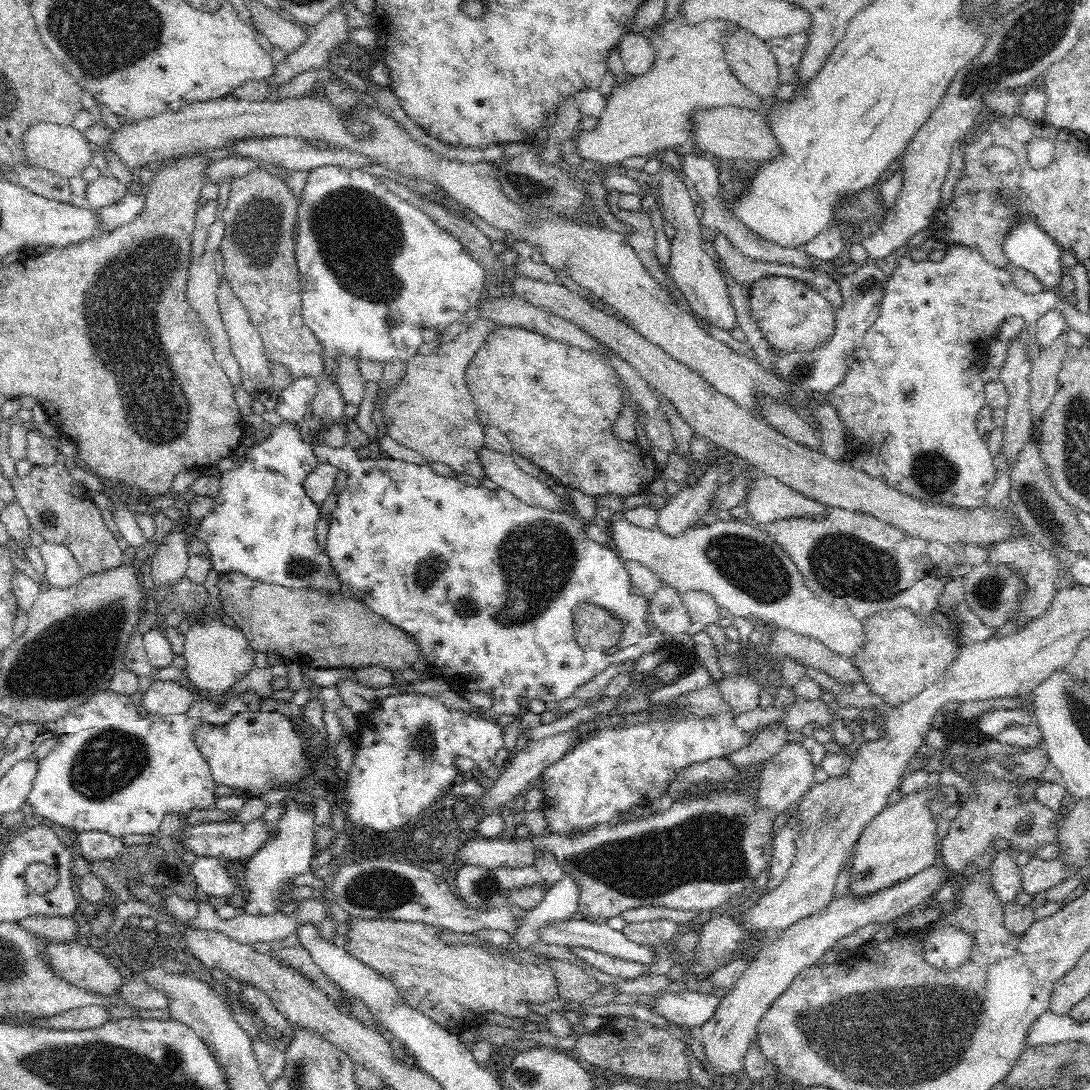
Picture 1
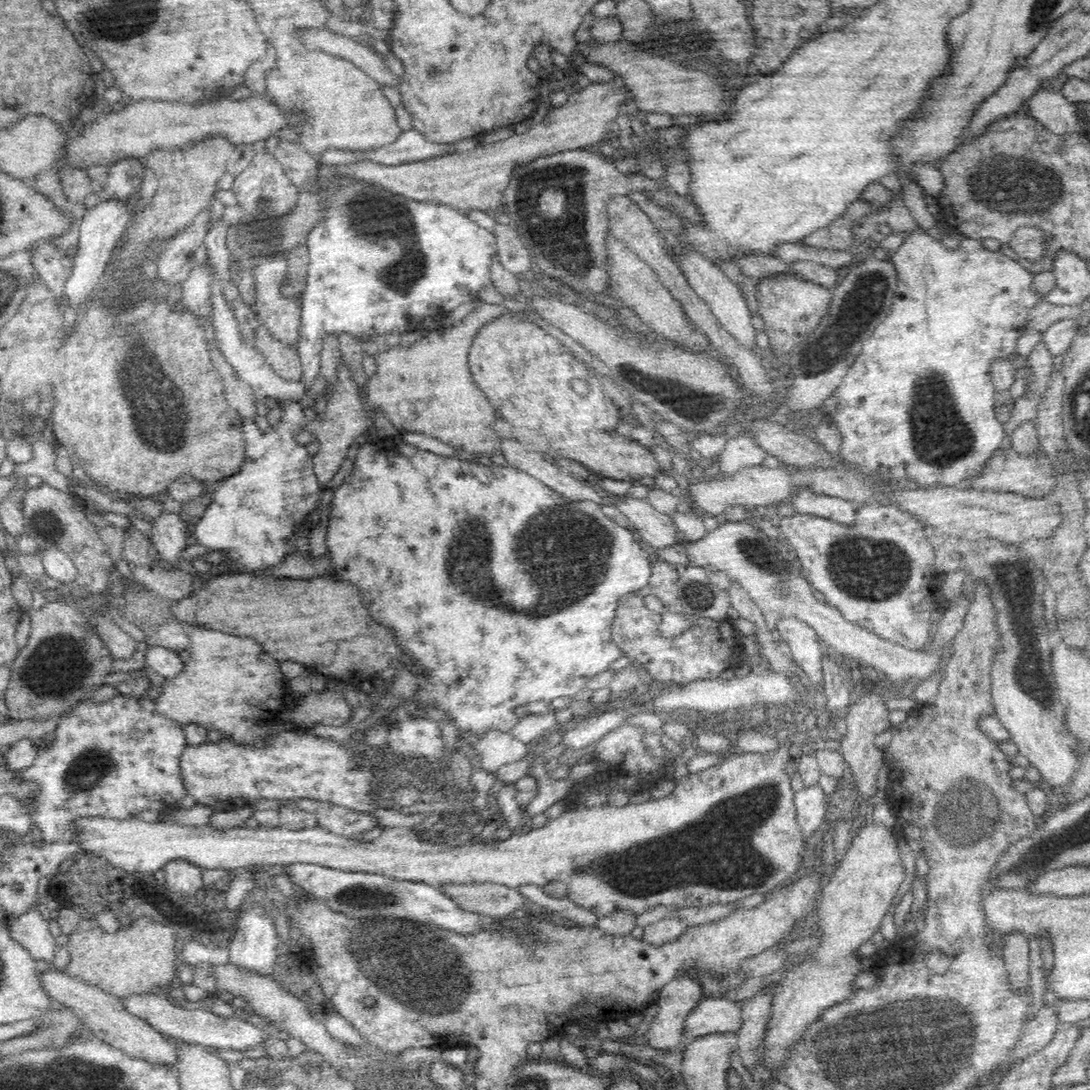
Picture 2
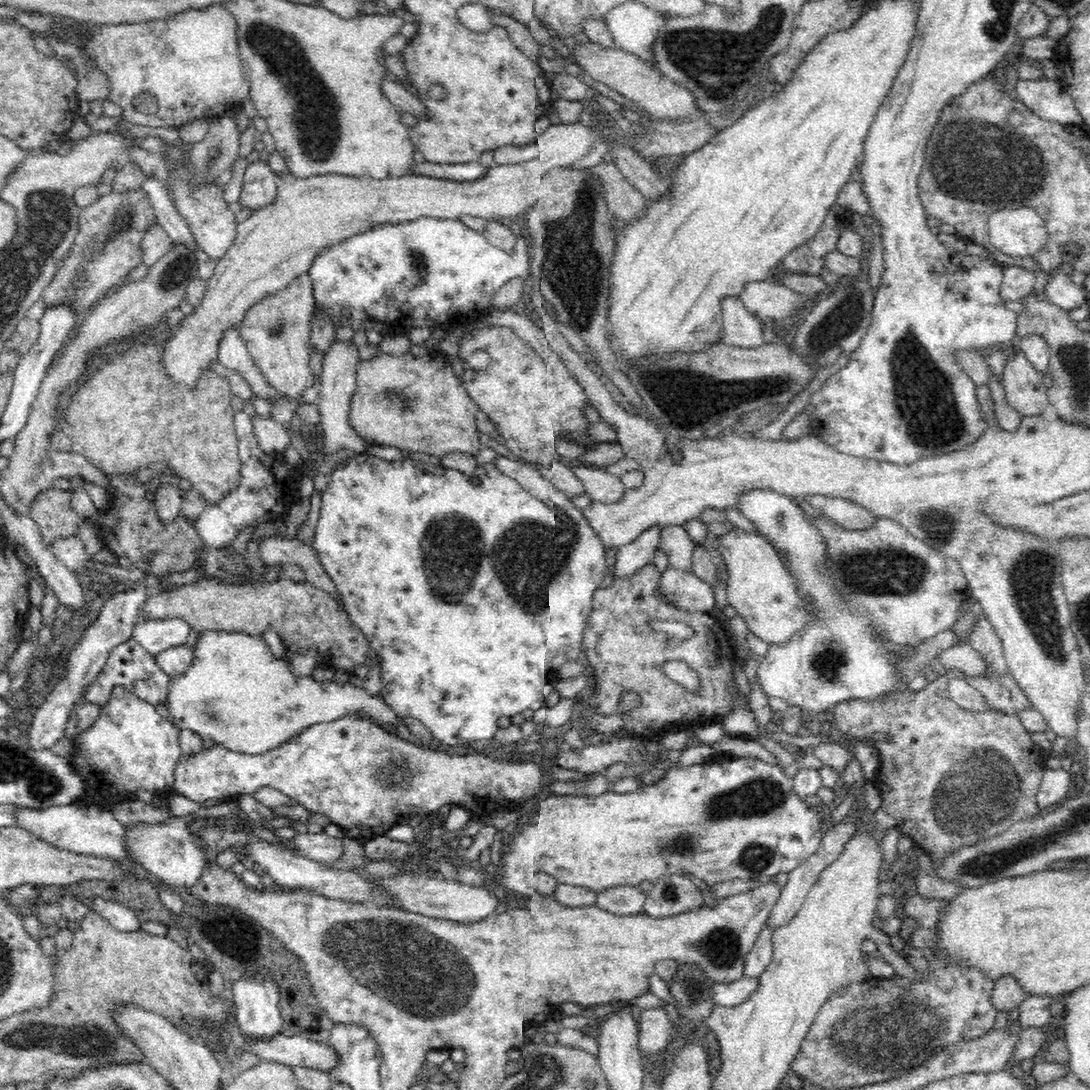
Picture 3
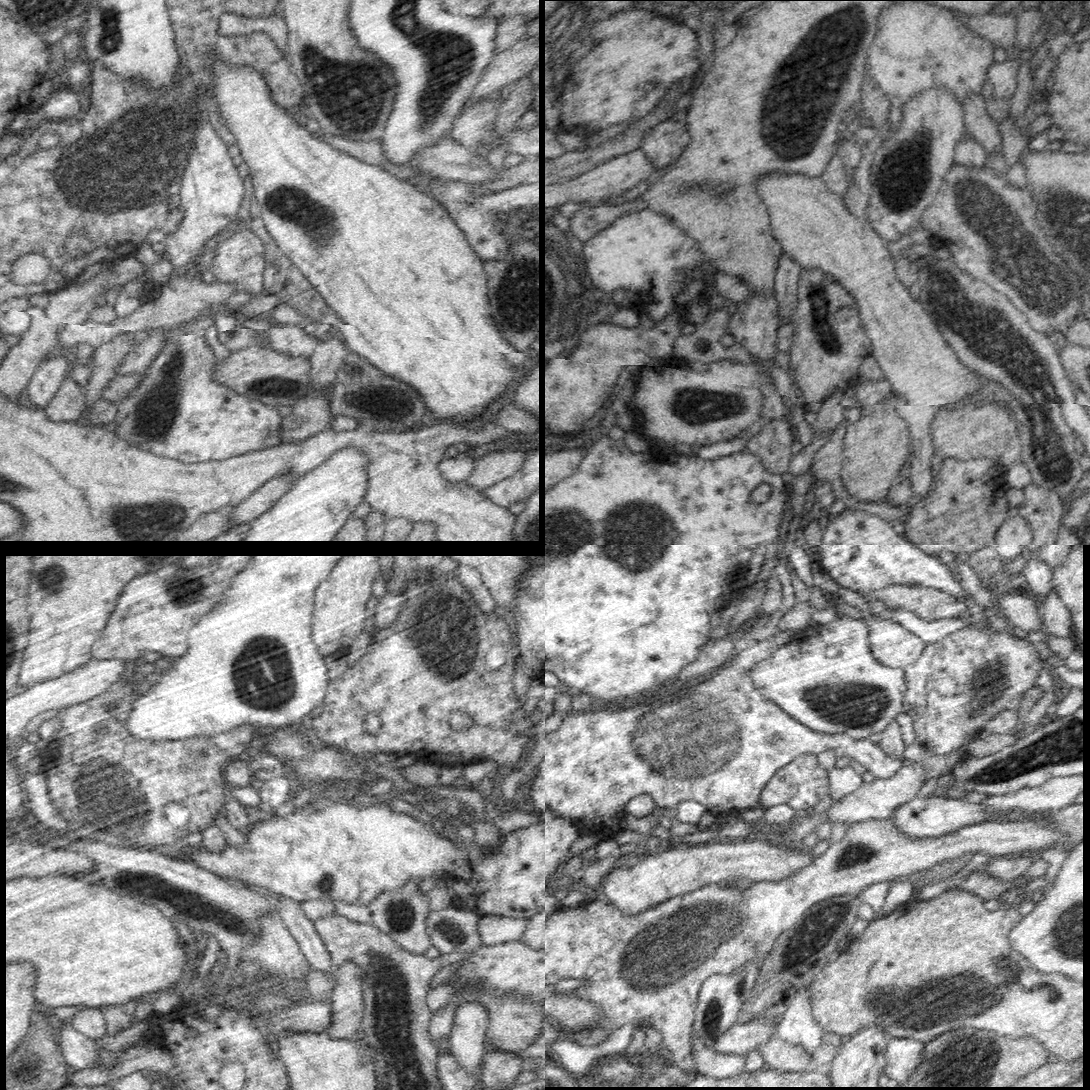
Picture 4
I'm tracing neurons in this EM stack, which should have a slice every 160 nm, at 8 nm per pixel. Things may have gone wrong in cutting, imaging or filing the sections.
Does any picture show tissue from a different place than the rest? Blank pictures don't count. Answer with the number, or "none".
none

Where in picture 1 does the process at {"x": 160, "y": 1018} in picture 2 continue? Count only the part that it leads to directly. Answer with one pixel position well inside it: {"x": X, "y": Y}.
{"x": 5, "y": 974}

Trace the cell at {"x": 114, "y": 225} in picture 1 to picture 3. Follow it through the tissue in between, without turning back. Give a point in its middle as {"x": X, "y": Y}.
{"x": 58, "y": 321}

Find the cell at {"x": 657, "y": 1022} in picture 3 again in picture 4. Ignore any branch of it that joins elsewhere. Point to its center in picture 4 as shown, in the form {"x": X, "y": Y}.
{"x": 455, "y": 1084}

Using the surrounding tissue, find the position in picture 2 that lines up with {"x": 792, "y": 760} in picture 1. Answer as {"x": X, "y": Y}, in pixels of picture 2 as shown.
{"x": 795, "y": 754}

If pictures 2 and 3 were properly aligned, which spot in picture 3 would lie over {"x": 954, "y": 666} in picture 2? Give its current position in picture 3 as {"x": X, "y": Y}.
{"x": 973, "y": 655}

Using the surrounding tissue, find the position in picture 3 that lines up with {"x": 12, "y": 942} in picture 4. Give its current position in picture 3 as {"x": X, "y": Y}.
{"x": 1073, "y": 936}

